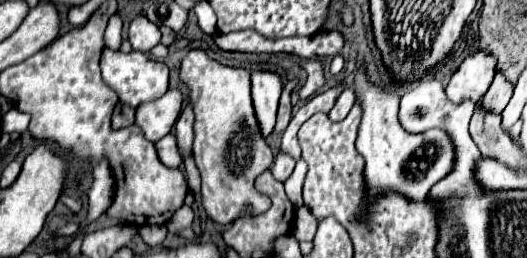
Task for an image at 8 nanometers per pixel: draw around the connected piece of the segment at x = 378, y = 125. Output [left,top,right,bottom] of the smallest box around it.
[356,69,454,201]

